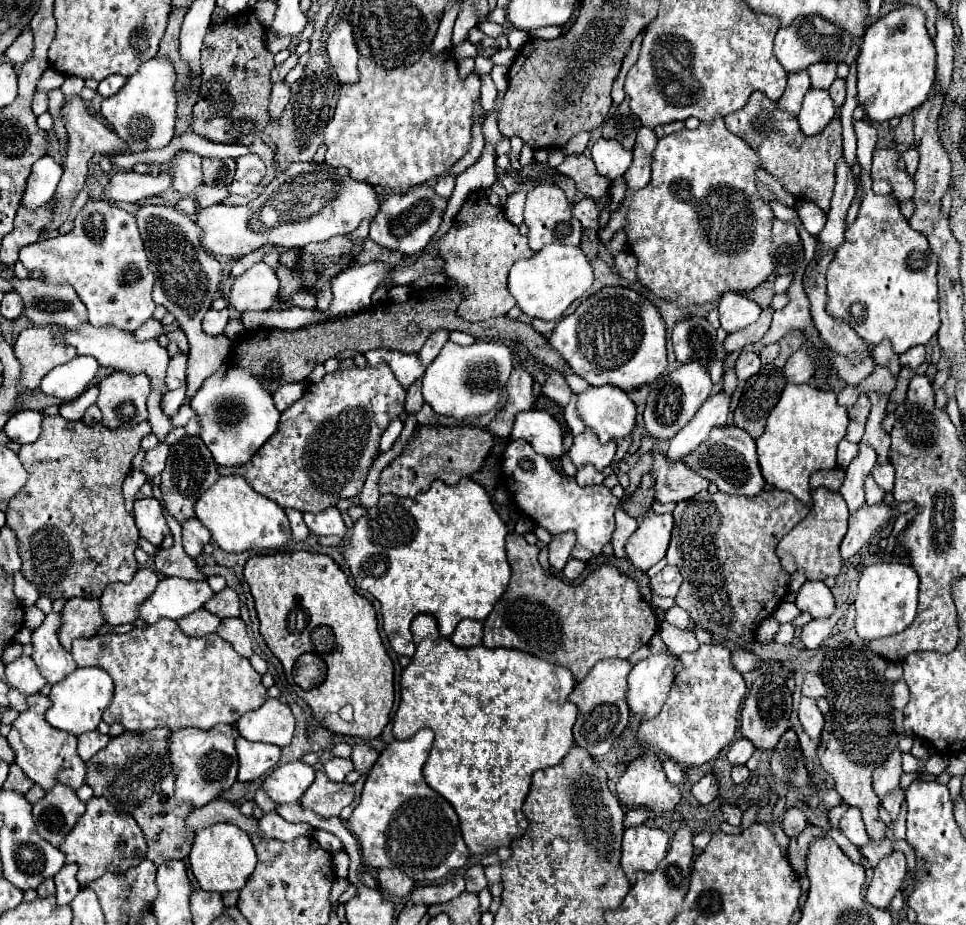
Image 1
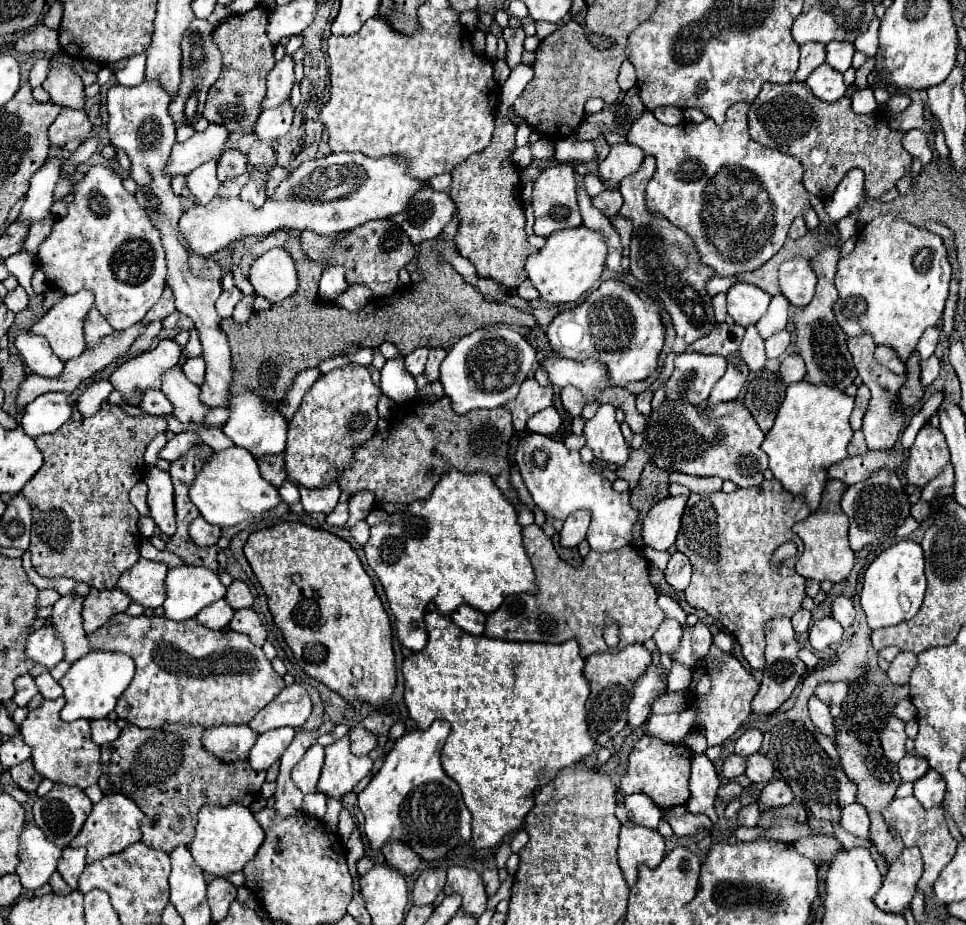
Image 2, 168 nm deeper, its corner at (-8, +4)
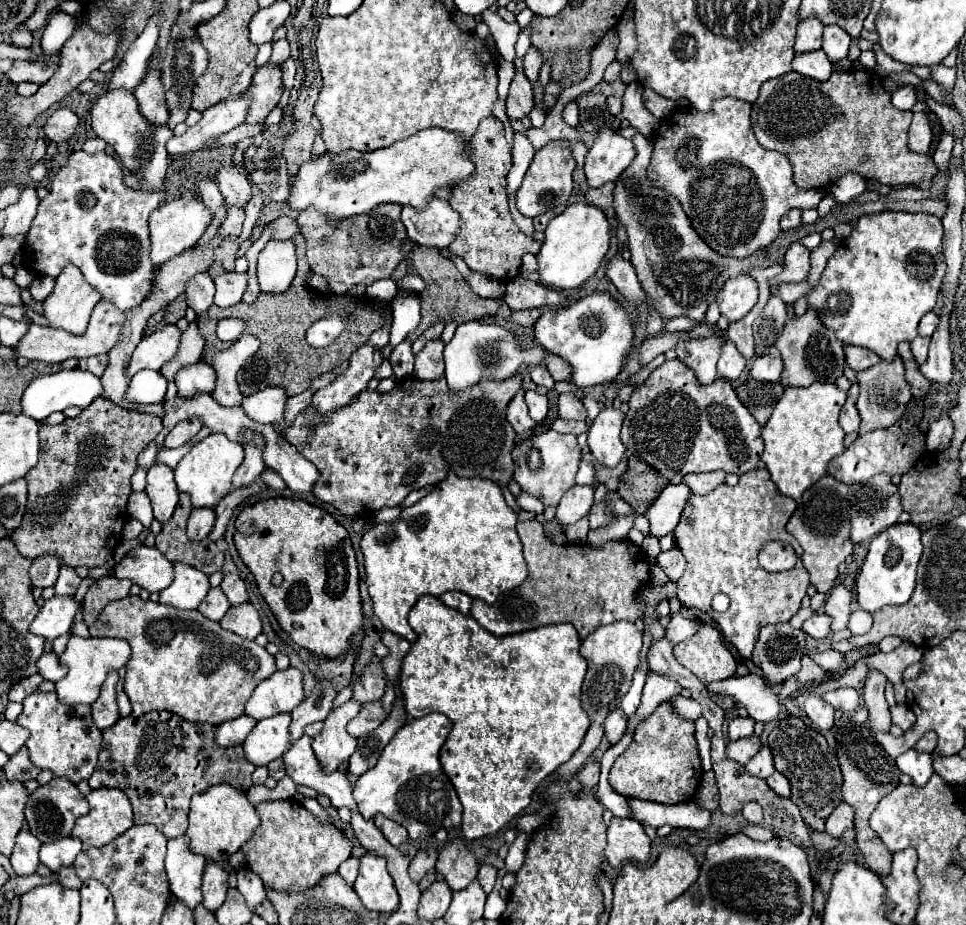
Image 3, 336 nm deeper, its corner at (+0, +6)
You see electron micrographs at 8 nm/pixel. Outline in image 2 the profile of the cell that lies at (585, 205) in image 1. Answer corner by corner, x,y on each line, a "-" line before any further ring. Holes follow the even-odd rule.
605,190
605,192
597,194
597,196
593,196
591,202
593,202
593,206
595,206
597,210
601,210
607,218
613,218
615,214
619,214
619,208
621,208
623,198
621,198
619,190

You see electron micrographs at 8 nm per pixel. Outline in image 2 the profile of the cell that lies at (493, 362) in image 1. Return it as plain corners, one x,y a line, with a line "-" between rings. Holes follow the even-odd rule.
507,324
485,326
455,342
441,364
439,382
443,384
445,394
451,400
451,408
457,414
467,414
475,408
497,408
517,396
519,386
529,376
533,362
535,348
517,330

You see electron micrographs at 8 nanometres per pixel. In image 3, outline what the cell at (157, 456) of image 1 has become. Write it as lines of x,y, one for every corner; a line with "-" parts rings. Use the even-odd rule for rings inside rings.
183,420
179,422
165,438
165,448
179,448
183,444
187,444
199,430
203,424
199,424
199,420

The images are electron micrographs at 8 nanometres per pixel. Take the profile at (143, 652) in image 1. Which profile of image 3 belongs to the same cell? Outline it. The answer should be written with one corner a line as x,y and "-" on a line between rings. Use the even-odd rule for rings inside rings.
127,596
107,604
97,622
89,628
89,634
95,638
123,638
131,644
131,658
125,674
125,694
133,706
133,716
143,716
153,710
167,710
189,722
209,722
219,726
227,720
243,716
245,704
249,702
255,686
277,670
273,656
267,654
265,648
251,640
243,640
235,632
223,630
217,622
207,620
197,610
187,612
151,600
145,602
139,596

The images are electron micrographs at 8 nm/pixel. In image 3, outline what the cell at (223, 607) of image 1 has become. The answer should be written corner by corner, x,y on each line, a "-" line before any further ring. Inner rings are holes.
225,574
225,576
223,576
223,582
221,582
221,590
223,590
223,594
227,596
227,600
229,600
233,606
247,602
245,582
243,582
237,574

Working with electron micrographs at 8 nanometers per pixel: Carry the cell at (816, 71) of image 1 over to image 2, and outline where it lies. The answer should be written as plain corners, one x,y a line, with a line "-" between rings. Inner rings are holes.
829,42
827,44
827,64
831,64
835,70
845,72
851,66
853,60
853,44
851,42

